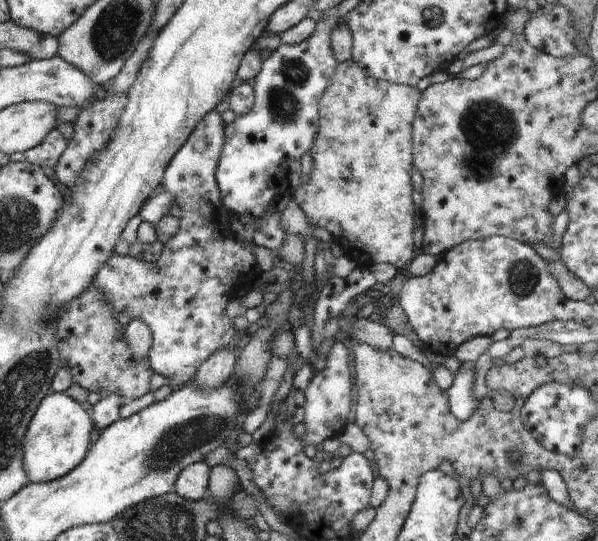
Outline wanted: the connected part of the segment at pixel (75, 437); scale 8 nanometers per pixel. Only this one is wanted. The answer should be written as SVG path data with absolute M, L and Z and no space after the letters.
M49 393L41 403L25 439L26 463L32 482L49 482L73 472L73 468L83 462L89 452L93 423L87 412L69 394Z

